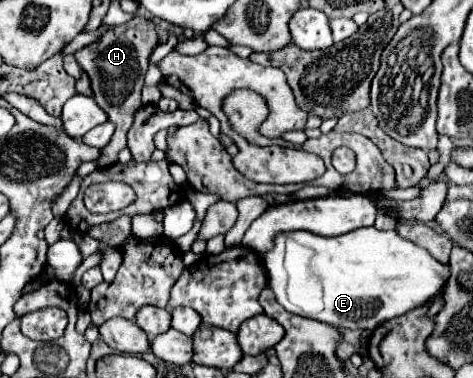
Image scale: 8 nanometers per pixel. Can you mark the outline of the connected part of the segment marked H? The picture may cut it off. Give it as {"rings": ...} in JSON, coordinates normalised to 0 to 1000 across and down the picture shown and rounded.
{"rings":[[[294,42],[294,53],[273,53],[268,63],[235,74],[218,101],[154,143],[192,212],[201,270],[226,296],[230,317],[243,328],[243,354],[235,376],[214,397],[209,444],[247,429],[252,397],[268,386],[268,349],[273,333],[281,328],[281,296],[294,291],[298,280],[298,233],[311,190],[311,153],[332,122],[336,122],[336,101],[328,85],[328,58]]]}

